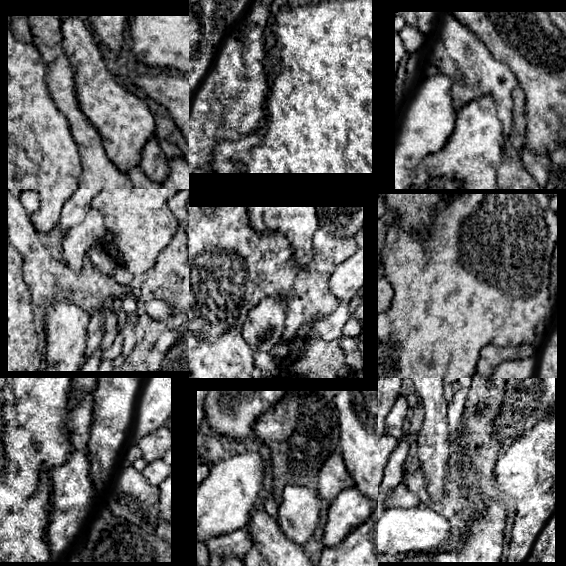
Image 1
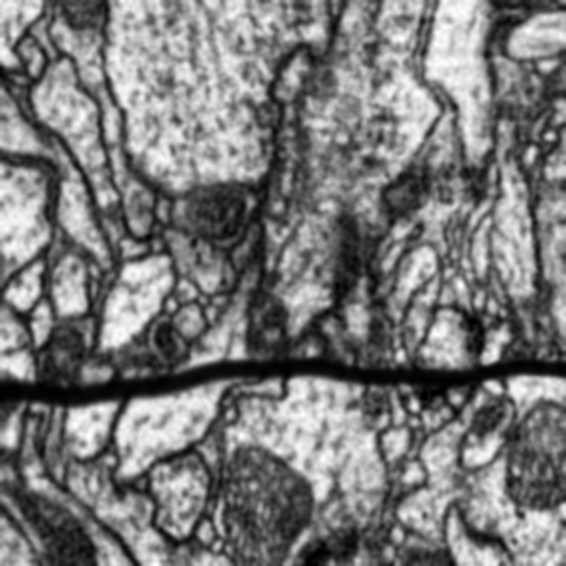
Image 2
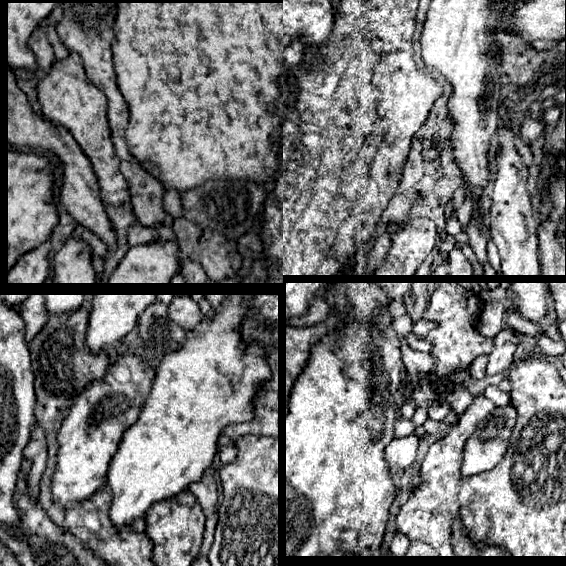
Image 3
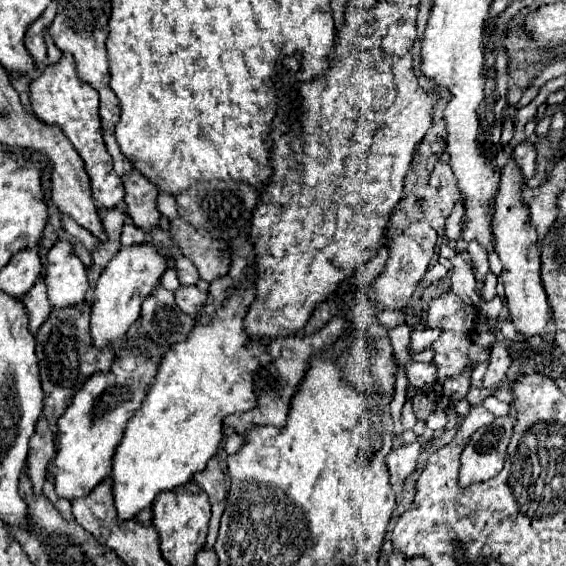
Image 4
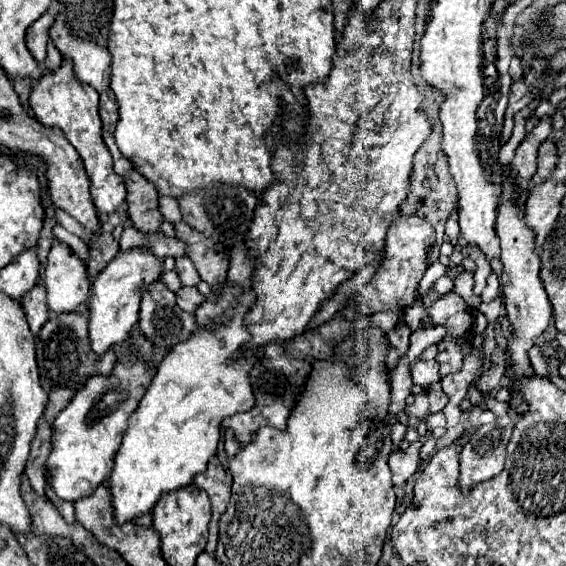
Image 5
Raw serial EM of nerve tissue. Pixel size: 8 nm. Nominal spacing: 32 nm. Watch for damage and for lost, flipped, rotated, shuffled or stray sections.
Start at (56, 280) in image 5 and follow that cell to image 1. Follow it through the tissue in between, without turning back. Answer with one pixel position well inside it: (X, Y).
(298, 514)

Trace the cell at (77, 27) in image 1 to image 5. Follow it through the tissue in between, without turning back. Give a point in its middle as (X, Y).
(60, 100)

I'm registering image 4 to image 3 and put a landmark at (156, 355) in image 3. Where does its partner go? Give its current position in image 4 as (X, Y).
(161, 343)

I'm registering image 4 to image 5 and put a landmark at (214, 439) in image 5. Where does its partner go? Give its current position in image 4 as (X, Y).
(214, 439)

